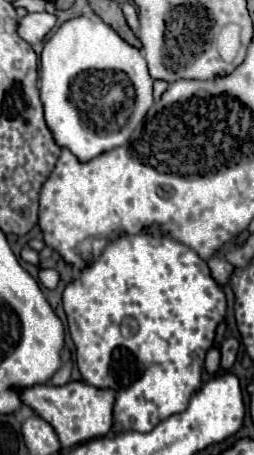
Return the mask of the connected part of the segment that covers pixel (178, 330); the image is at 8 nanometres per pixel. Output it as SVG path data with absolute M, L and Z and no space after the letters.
M136 234L136 236L120 236L120 238L112 240L104 248L104 252L100 254L100 258L92 262L92 266L82 268L80 276L72 284L68 284L66 290L64 290L64 310L66 310L66 316L68 316L70 336L72 336L74 344L76 344L76 364L80 368L80 374L82 374L84 382L88 382L88 384L92 384L96 388L112 388L112 390L116 390L114 430L122 430L122 432L124 430L150 432L156 424L160 424L168 416L184 412L184 408L188 406L188 400L190 400L192 392L200 386L200 372L202 372L202 364L204 364L206 352L212 346L214 330L216 330L216 326L226 316L226 296L224 296L222 288L210 276L208 264L192 248L184 246L182 242L170 240L170 238L154 240L148 234Z

